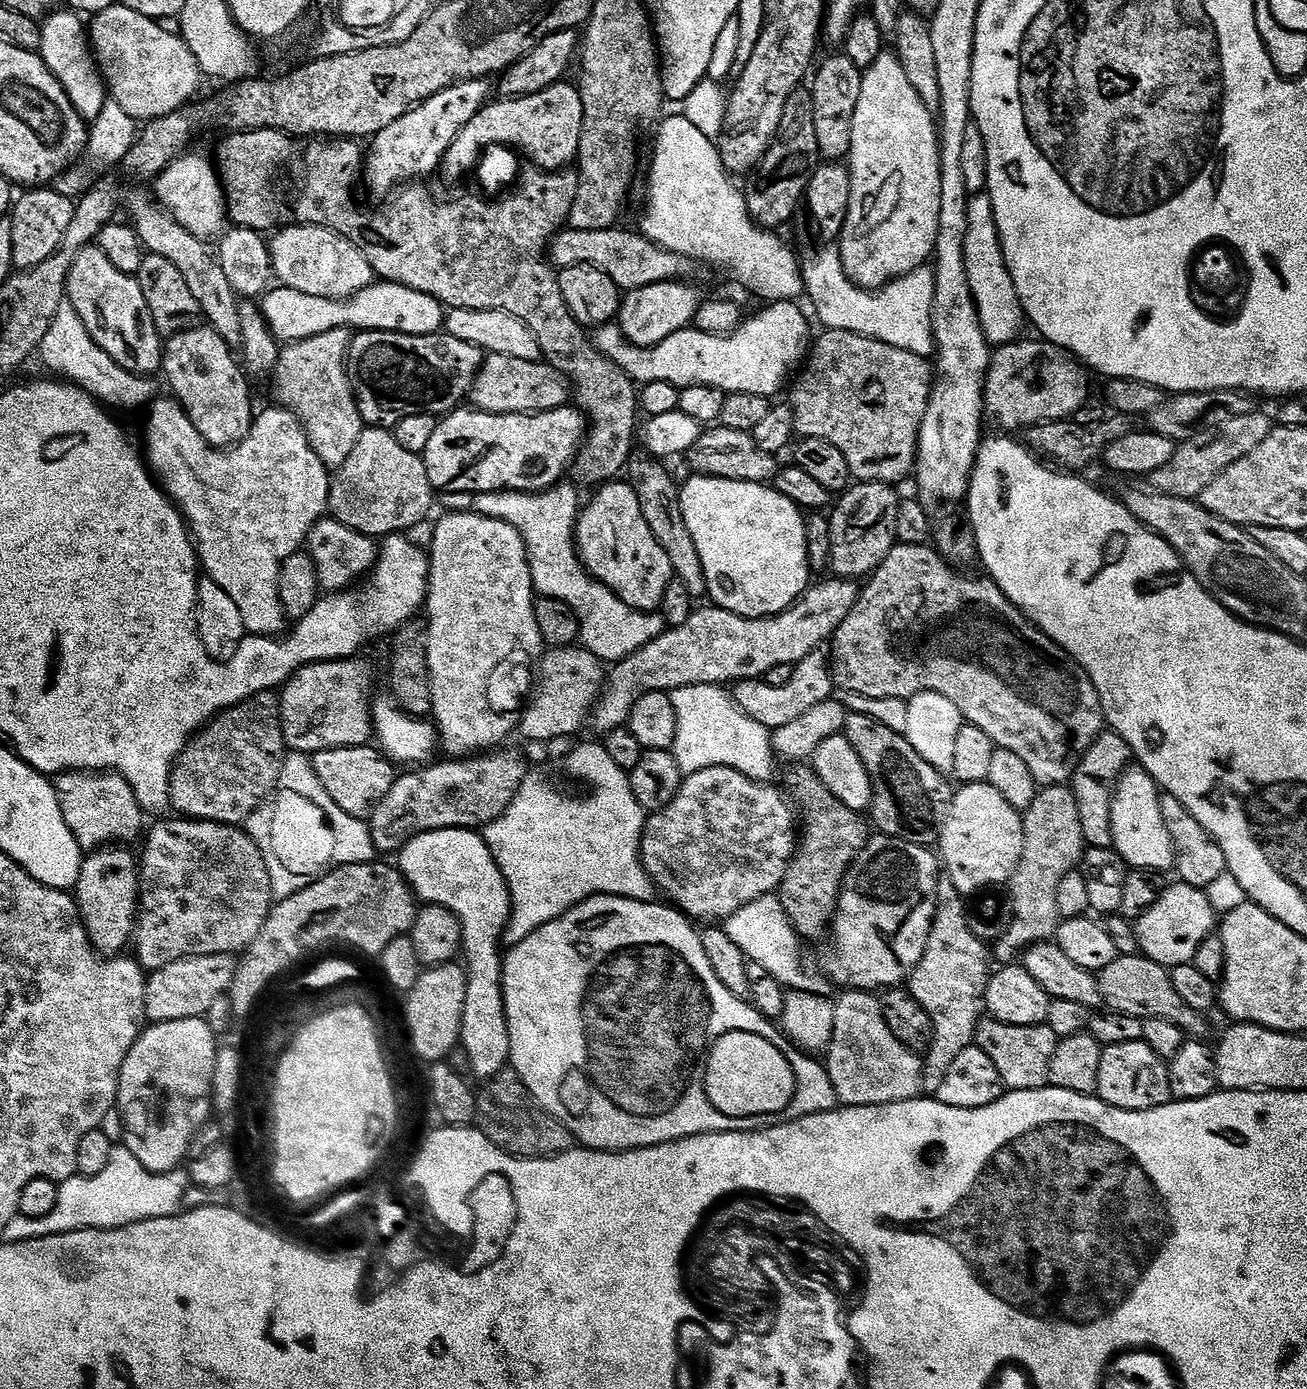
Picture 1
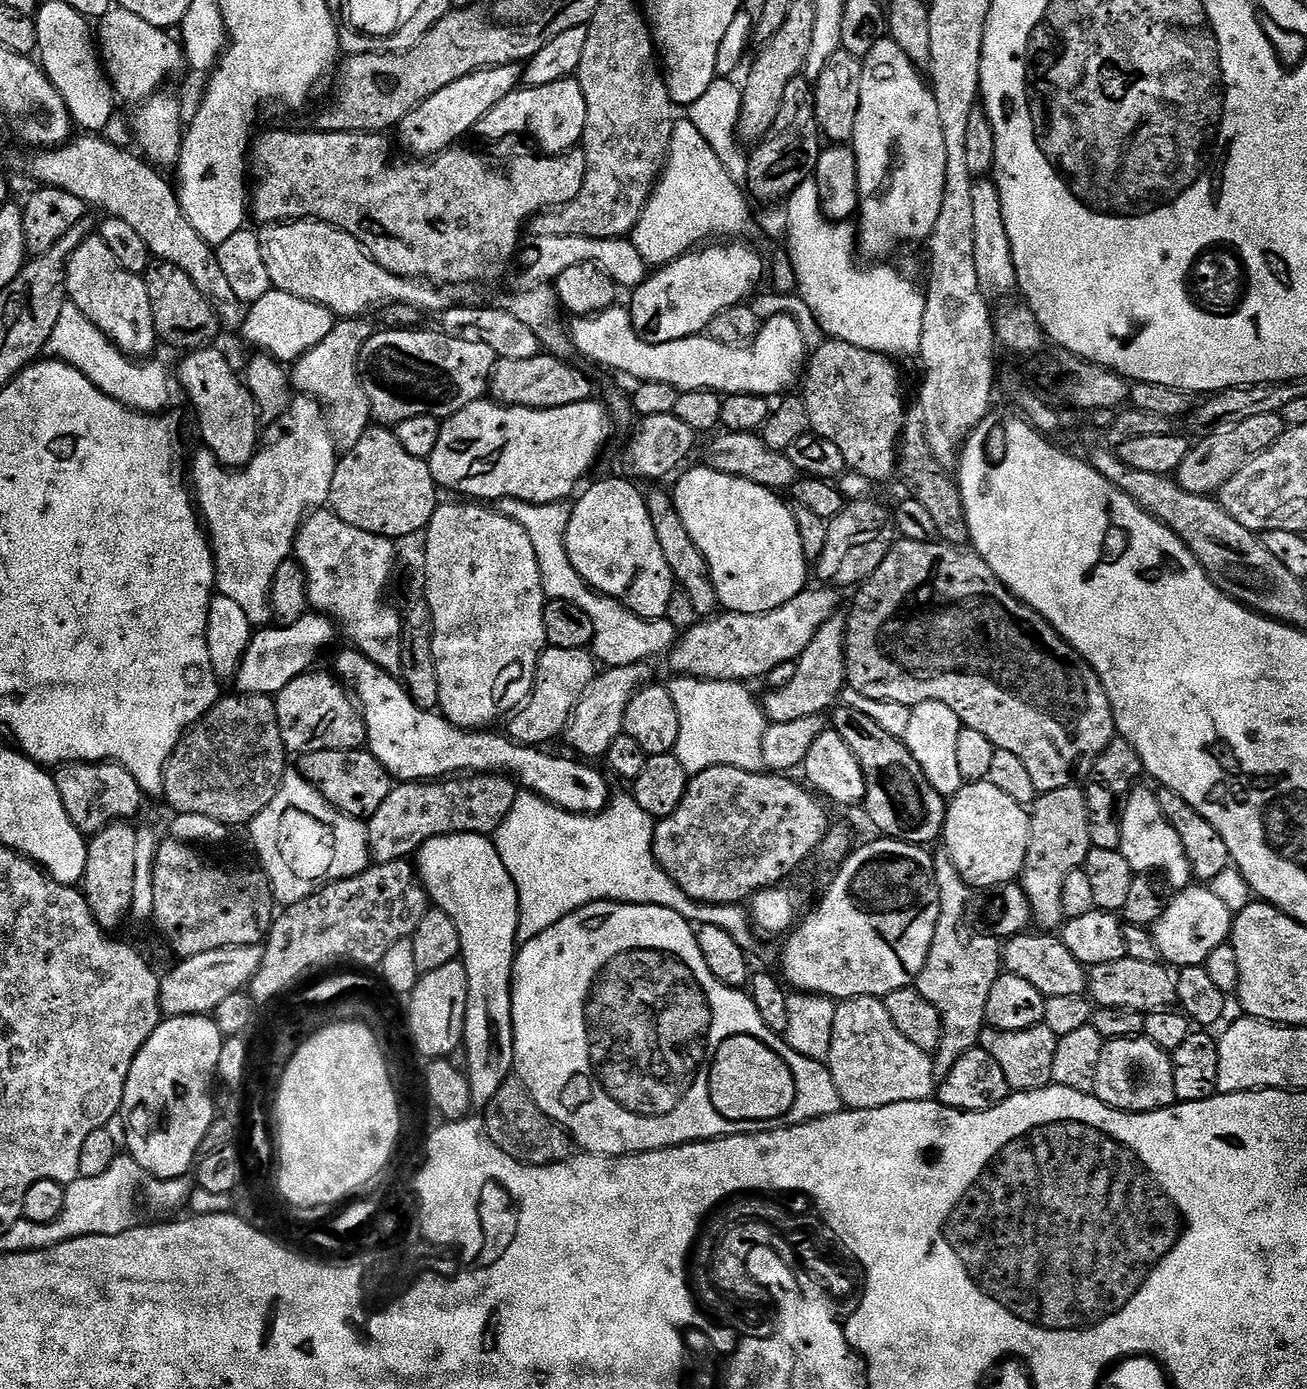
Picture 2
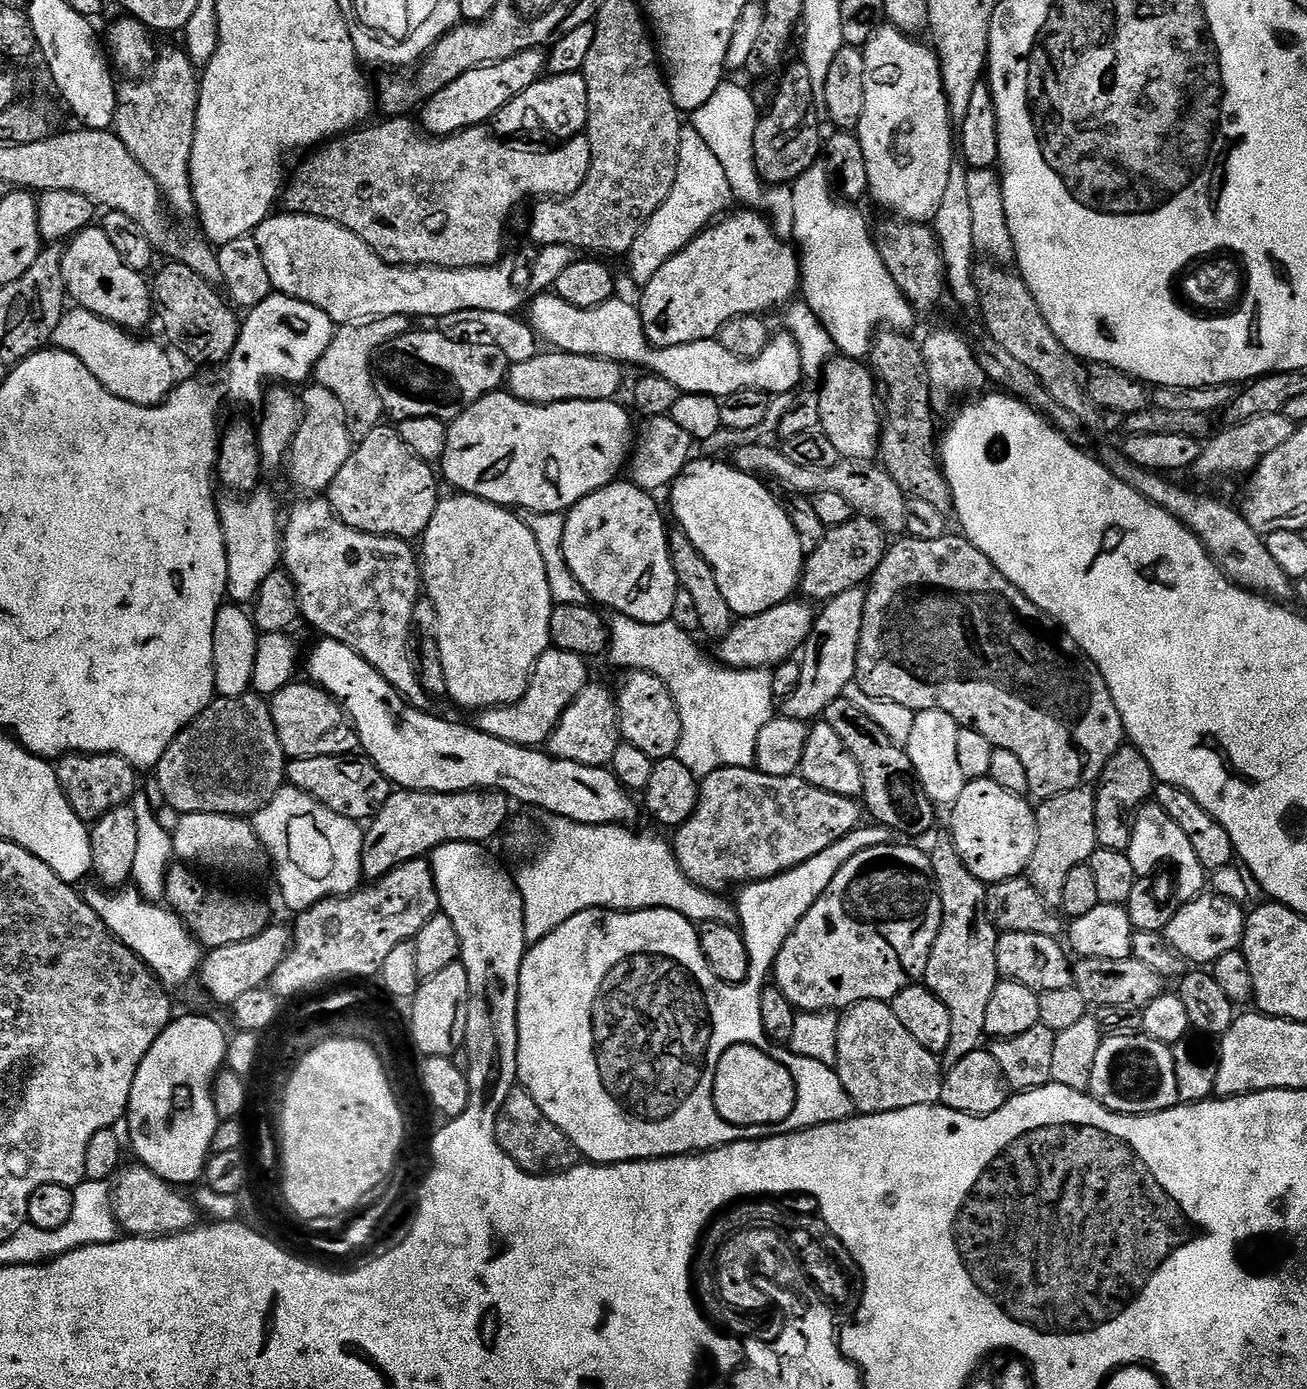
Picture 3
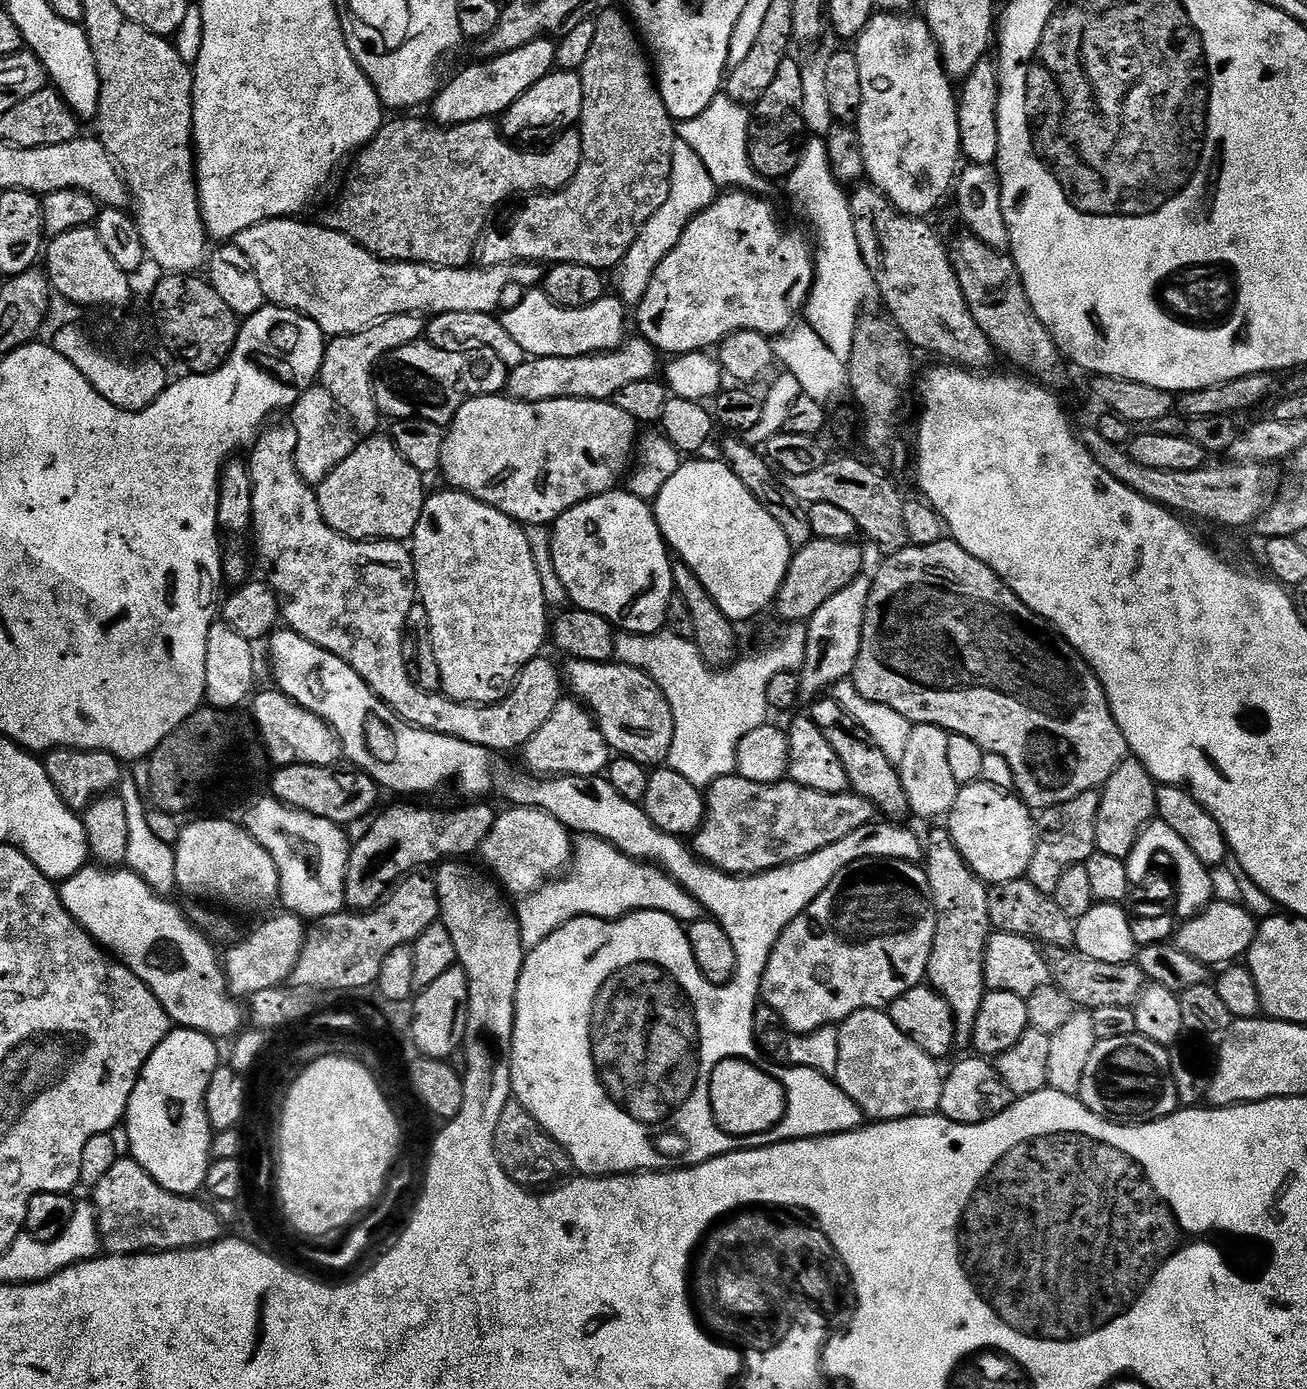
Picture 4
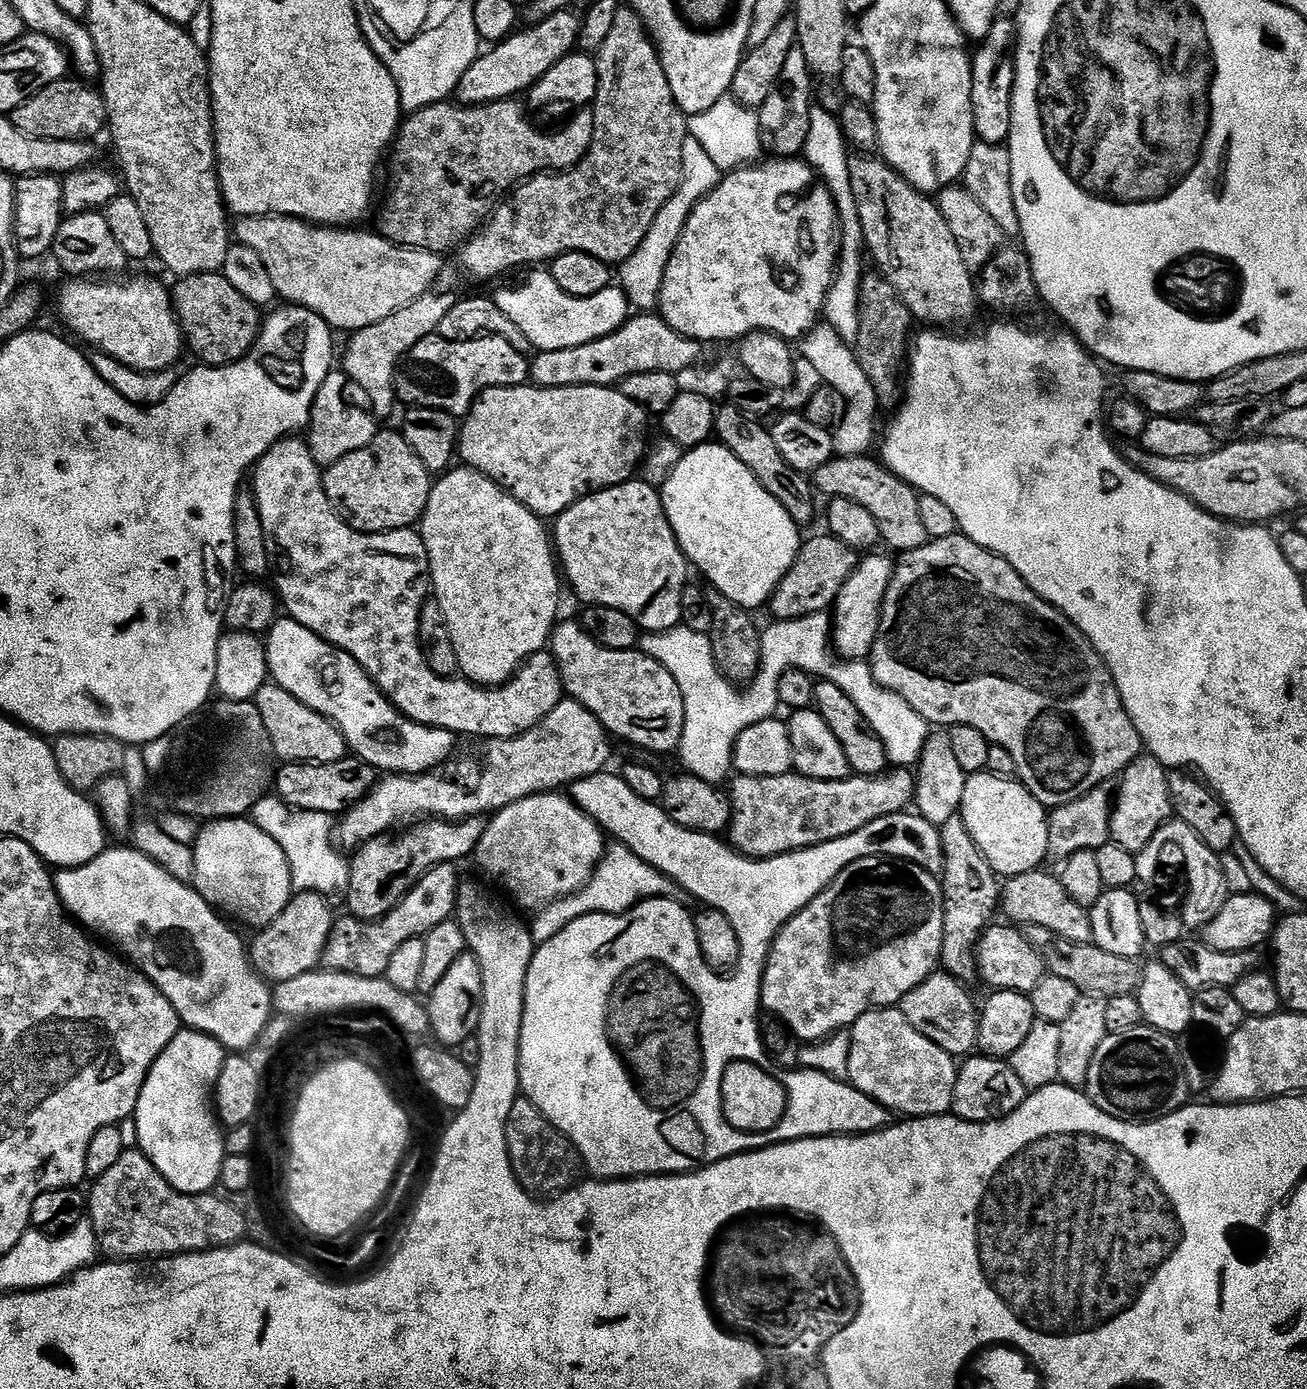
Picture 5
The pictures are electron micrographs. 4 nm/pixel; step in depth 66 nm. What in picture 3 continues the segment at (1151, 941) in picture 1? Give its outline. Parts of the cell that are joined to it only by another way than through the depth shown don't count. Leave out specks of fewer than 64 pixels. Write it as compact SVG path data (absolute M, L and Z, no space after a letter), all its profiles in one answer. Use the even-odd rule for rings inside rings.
M1203 894L1173 911L1162 933L1168 945L1192 966L1211 966L1222 954L1237 951L1244 943L1246 912L1239 904L1215 894Z

